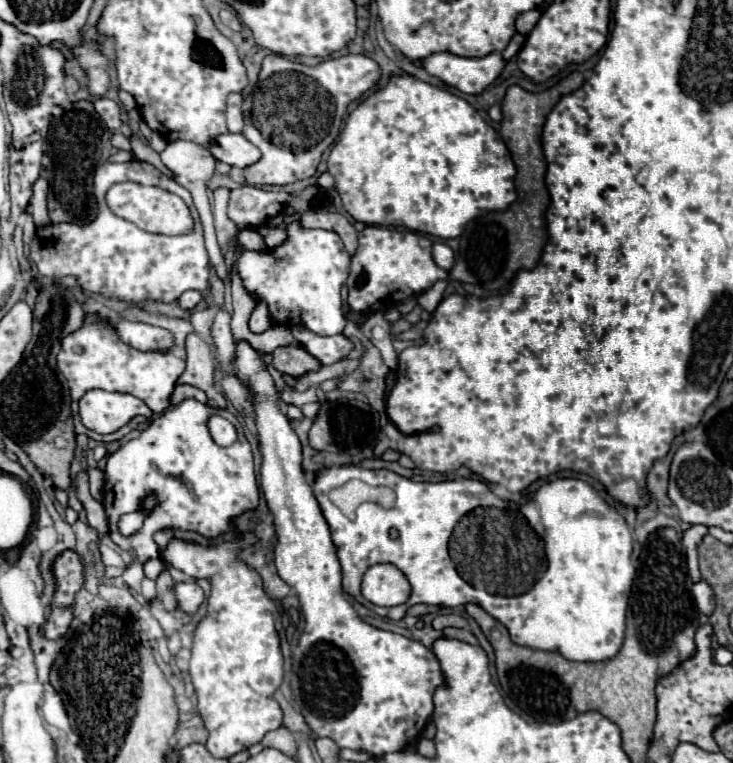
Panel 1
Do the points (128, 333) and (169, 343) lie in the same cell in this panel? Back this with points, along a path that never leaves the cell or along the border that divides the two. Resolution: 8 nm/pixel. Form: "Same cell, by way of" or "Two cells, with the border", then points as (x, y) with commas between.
Same cell, by way of (135, 335), (153, 332)

